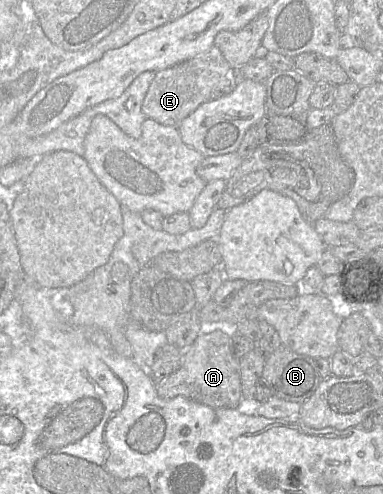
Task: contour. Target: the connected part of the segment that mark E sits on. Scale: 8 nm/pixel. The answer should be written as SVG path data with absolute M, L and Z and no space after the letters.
M213 46L187 61L157 71L142 103L142 112L163 125L178 127L180 122L201 104L230 93L238 79L218 48Z

